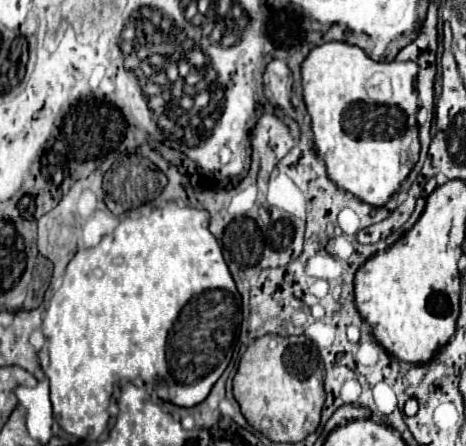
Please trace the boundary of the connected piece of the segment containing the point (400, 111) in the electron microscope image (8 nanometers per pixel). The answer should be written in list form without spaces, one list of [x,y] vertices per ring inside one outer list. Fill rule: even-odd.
[[[326,42],[310,50],[302,62],[302,88],[308,114],[312,118],[314,146],[320,158],[326,162],[330,180],[352,192],[356,198],[370,206],[384,206],[388,198],[398,190],[400,182],[408,176],[420,154],[418,142],[418,92],[416,92],[416,62],[374,62],[362,48],[348,42]],[[376,74],[388,74],[392,82],[392,96],[388,102],[380,104],[368,96],[368,80]]]

